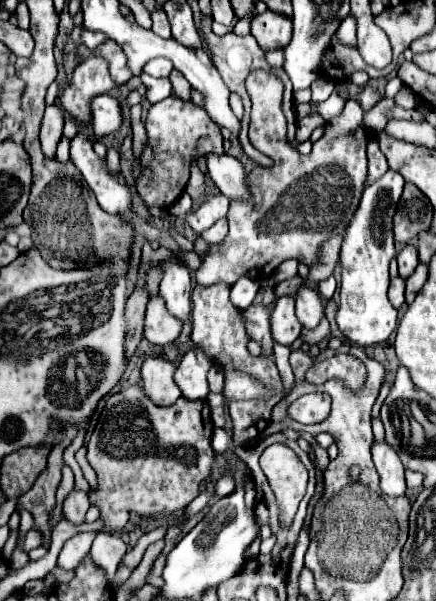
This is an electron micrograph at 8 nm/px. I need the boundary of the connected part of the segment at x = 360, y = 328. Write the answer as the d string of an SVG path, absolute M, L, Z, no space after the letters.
M392 169L386 171L382 179L364 189L358 211L354 213L340 249L342 267L342 287L340 287L340 307L336 313L336 325L344 339L354 345L368 347L384 343L396 329L398 313L388 301L388 263L396 255L392 221L402 197L404 177Z

